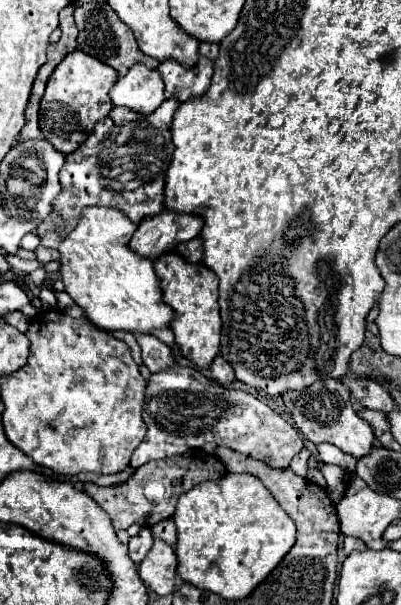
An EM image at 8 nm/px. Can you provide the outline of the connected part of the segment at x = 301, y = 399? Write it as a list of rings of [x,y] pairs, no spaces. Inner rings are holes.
[[[318,380],[306,390],[286,392],[282,400],[294,418],[296,430],[302,432],[310,442],[334,444],[336,448],[354,458],[362,458],[374,448],[374,432],[370,424],[354,412],[350,404],[350,390],[346,390],[340,380],[328,380],[328,384],[324,380]]]

